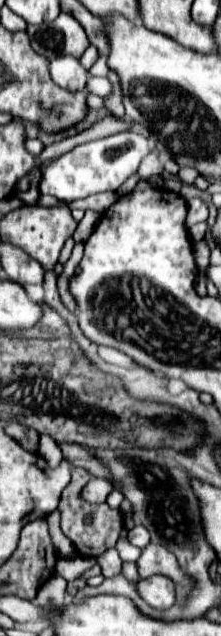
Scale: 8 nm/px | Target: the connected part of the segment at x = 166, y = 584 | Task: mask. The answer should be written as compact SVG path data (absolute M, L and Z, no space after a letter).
M150 576L138 582L140 596L158 610L166 610L174 604L174 588L174 582L166 576Z

